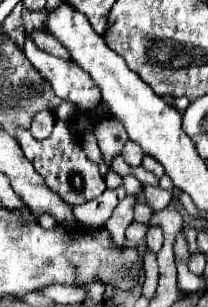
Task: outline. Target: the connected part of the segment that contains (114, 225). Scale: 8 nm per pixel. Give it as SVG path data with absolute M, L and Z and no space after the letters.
M126 196L114 210L114 214L108 218L108 222L104 224L104 228L110 232L110 240L116 248L124 246L124 232L126 228L134 222L134 204L136 198L134 196Z

